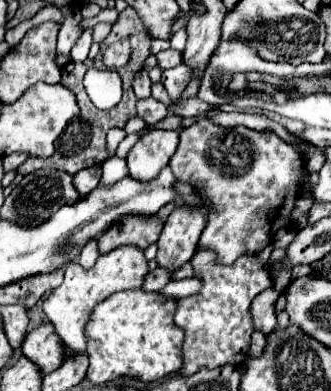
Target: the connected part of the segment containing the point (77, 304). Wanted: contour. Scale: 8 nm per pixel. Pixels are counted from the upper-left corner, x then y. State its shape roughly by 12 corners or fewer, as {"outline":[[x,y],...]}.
{"outline":[[123,246],[91,270],[77,262],[43,302],[63,344],[83,352],[83,324],[115,292],[139,288],[143,252]]}

